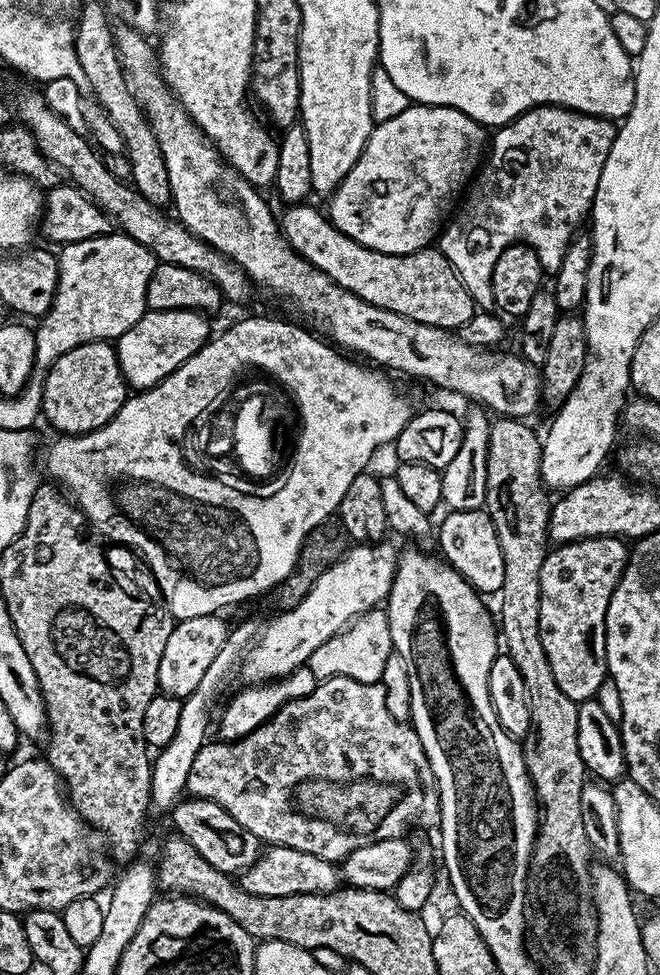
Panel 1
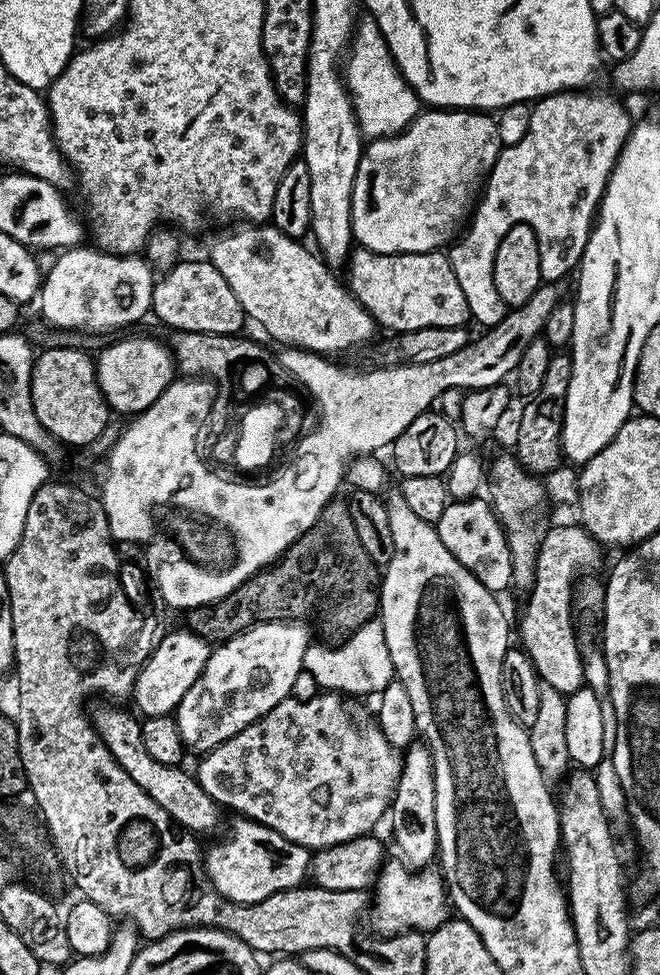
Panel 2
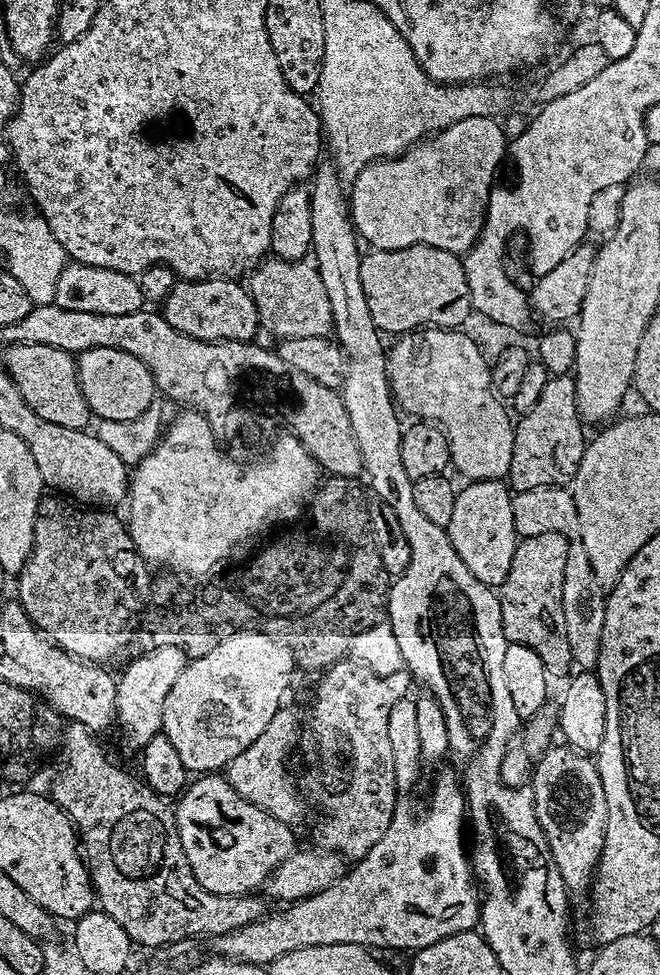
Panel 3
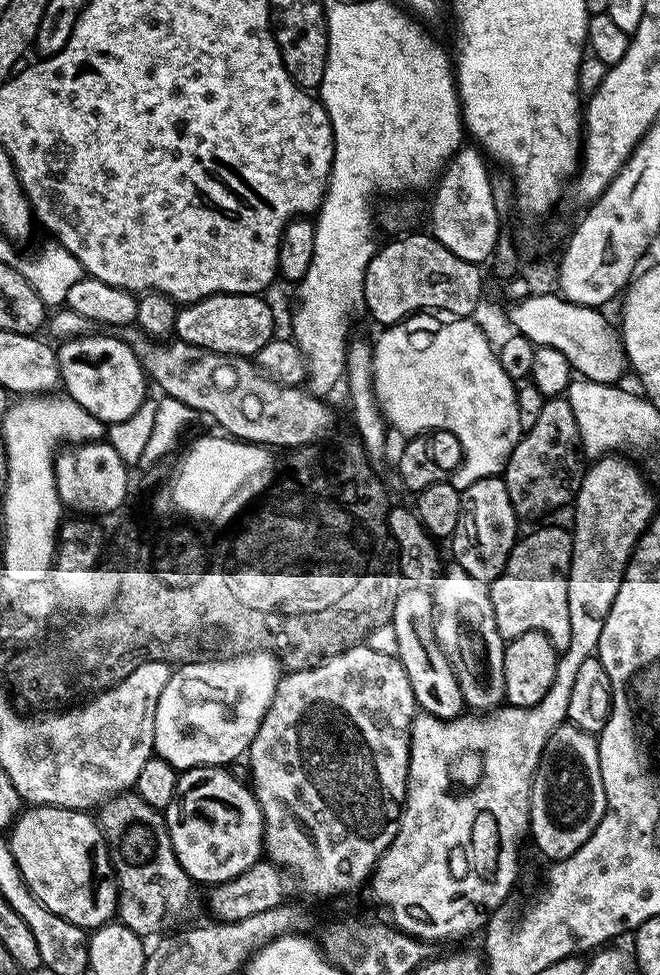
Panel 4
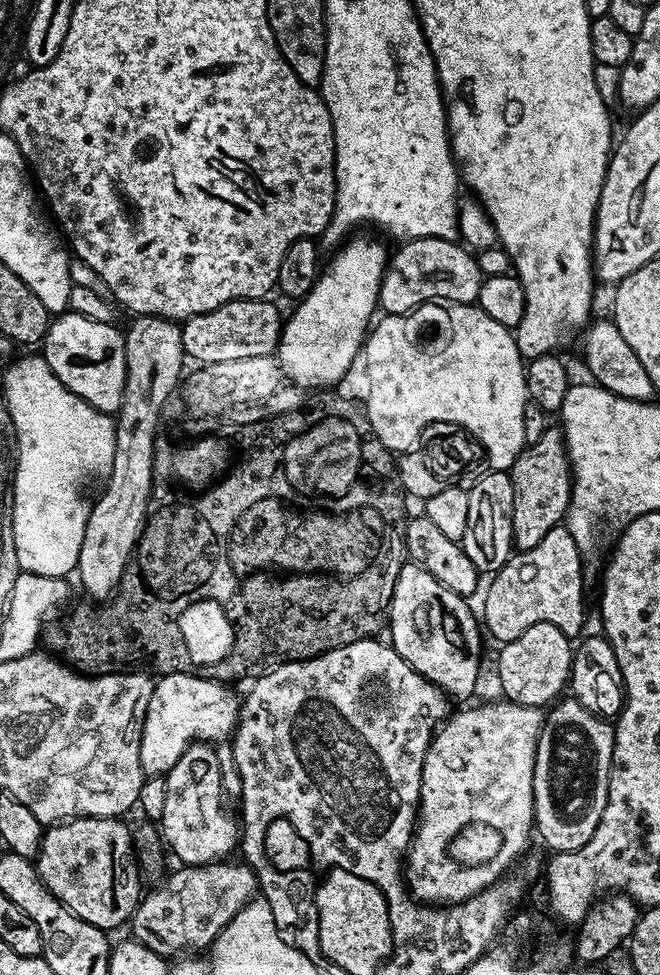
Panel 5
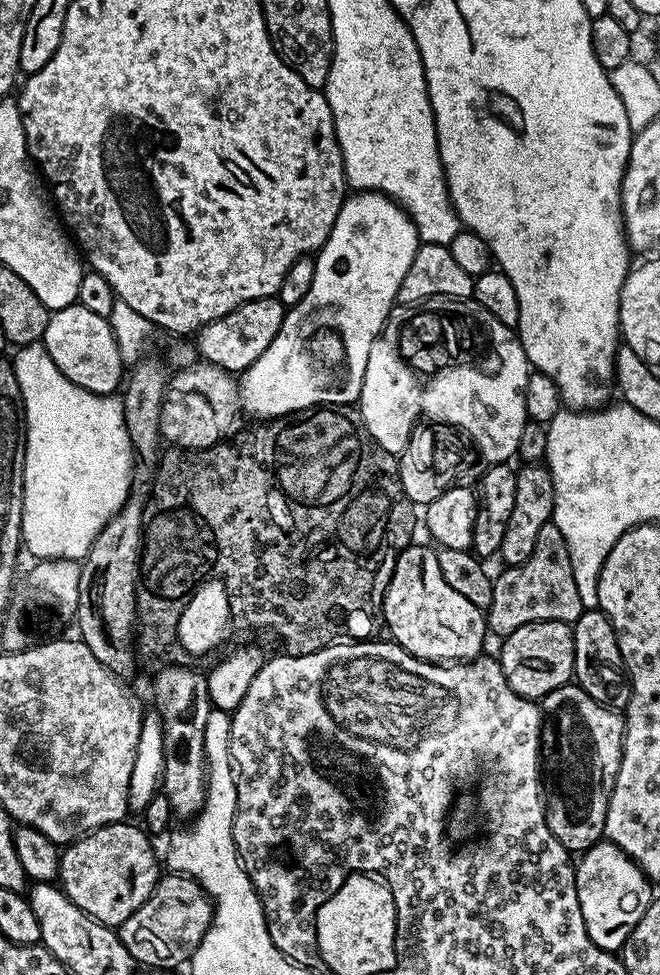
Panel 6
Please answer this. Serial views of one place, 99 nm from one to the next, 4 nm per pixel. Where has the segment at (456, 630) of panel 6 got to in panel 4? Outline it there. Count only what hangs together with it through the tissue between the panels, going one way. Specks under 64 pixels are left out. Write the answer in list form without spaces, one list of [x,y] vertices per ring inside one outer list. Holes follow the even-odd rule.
[[[412,586],[409,592],[408,589],[401,591],[396,600],[390,621],[394,626],[394,634],[398,634],[396,656],[410,678],[417,709],[428,712],[439,720],[454,720],[465,711],[466,705],[458,686],[458,678],[452,673],[450,662],[440,649],[440,643],[436,641],[431,591],[424,589],[423,592],[420,588],[423,587]]]

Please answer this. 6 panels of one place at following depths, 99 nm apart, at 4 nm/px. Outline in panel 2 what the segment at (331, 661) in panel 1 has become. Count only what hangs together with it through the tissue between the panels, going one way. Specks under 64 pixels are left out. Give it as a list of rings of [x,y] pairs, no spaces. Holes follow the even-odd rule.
[[[379,618],[366,622],[337,644],[340,644],[337,648],[316,642],[308,645],[304,655],[304,671],[313,676],[317,689],[347,694],[349,697],[368,696],[371,692],[383,692],[394,679],[390,646],[386,646],[386,634]]]

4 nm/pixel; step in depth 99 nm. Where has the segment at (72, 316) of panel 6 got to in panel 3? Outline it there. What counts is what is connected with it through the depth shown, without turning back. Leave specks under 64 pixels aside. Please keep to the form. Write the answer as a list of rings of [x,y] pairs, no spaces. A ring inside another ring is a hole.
[[[95,348],[79,353],[76,365],[82,394],[89,408],[100,420],[136,419],[154,399],[152,375],[130,354],[122,350]]]

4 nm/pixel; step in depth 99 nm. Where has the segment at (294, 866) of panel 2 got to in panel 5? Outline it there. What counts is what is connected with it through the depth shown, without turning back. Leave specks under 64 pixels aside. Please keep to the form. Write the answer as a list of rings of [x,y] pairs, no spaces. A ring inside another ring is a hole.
[[[208,742],[192,744],[182,758],[174,762],[163,781],[166,786],[166,806],[158,824],[167,851],[172,851],[184,866],[215,864],[231,857],[228,855],[238,848],[238,820],[224,809],[226,793],[222,786],[216,748]]]

